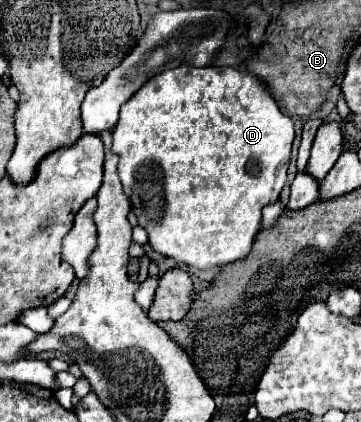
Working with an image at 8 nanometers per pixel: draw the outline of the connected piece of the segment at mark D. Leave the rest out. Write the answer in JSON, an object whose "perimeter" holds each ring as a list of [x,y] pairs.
{"perimeter":[[[179,65],[175,69],[167,69],[155,77],[151,77],[127,103],[123,103],[119,125],[113,129],[113,153],[119,155],[119,179],[123,185],[125,195],[131,201],[133,213],[137,215],[139,225],[149,233],[151,247],[171,257],[187,267],[195,269],[213,269],[243,259],[253,245],[253,239],[261,225],[261,209],[267,203],[279,199],[279,193],[287,181],[287,169],[291,159],[291,145],[295,139],[295,127],[291,117],[283,115],[275,99],[263,89],[263,83],[249,73],[241,73],[233,67],[193,67],[193,65]]]}

